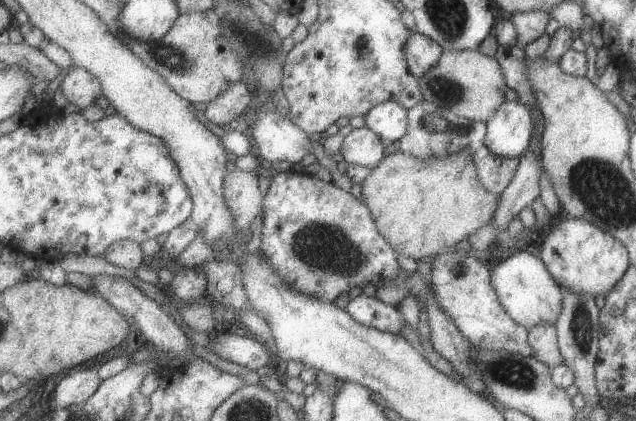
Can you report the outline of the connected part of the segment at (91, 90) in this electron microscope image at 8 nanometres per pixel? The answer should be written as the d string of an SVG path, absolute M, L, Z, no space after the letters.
M74 66L62 84L67 99L77 106L79 111L88 109L105 96L103 84L97 76L86 69Z

